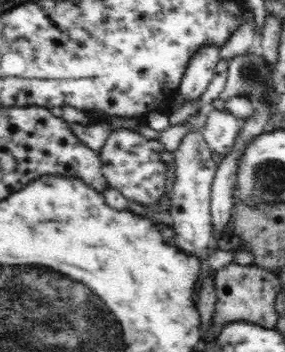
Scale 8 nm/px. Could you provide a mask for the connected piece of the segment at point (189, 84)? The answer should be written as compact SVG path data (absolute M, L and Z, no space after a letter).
M205 44L191 56L177 91L185 101L193 102L207 91L220 60L219 51L216 44Z

